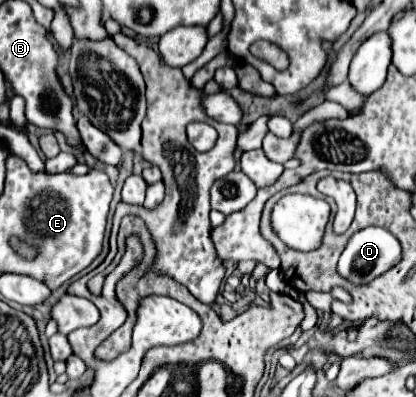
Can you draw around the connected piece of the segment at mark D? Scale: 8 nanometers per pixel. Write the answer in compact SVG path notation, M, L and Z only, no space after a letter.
M384 227L354 233L340 255L338 273L352 283L368 283L400 259L400 243Z

